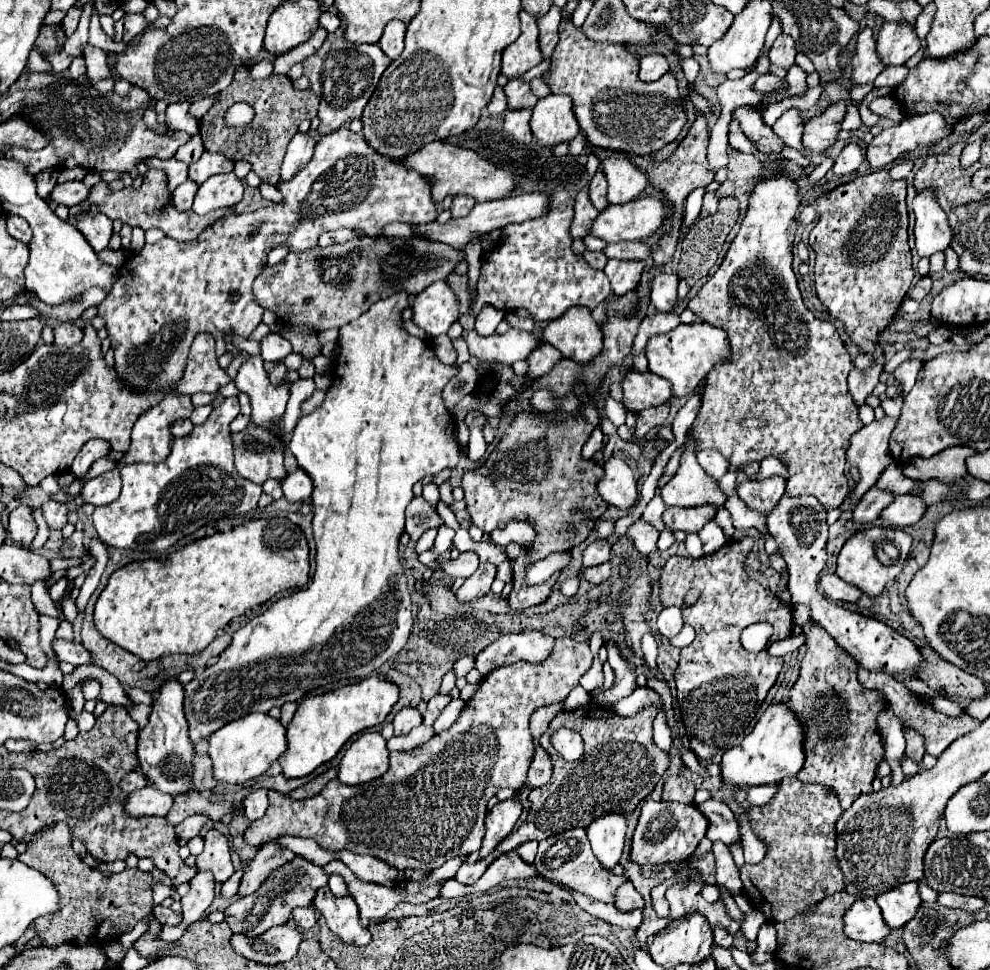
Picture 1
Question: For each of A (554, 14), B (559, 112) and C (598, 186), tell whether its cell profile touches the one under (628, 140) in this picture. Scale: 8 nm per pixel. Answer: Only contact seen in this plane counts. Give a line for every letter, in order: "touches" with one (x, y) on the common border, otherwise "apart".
A: touches (557, 32)
B: touches (572, 108)
C: apart

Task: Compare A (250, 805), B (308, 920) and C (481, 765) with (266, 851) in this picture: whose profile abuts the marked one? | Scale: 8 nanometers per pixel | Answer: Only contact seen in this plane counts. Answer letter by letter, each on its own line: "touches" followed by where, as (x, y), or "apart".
A: apart
B: apart
C: touches (266, 842)

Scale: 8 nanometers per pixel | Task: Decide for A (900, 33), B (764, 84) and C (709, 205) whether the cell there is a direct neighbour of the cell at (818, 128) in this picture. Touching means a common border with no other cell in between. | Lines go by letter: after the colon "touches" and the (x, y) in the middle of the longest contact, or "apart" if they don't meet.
A: apart
B: apart
C: apart

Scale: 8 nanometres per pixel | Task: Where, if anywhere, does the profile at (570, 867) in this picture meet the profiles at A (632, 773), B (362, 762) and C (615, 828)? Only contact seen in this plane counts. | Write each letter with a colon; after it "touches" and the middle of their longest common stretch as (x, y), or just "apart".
A: touches (562, 833)
B: apart
C: touches (593, 852)

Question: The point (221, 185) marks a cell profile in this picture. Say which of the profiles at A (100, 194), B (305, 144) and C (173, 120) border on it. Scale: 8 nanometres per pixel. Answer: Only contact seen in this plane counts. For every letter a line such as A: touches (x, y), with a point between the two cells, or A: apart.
A: touches (210, 212)
B: apart
C: apart

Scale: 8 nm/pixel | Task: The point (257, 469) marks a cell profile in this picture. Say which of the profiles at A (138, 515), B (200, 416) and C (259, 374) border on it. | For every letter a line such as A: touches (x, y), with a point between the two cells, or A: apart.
A: touches (236, 469)
B: apart
C: touches (269, 432)

